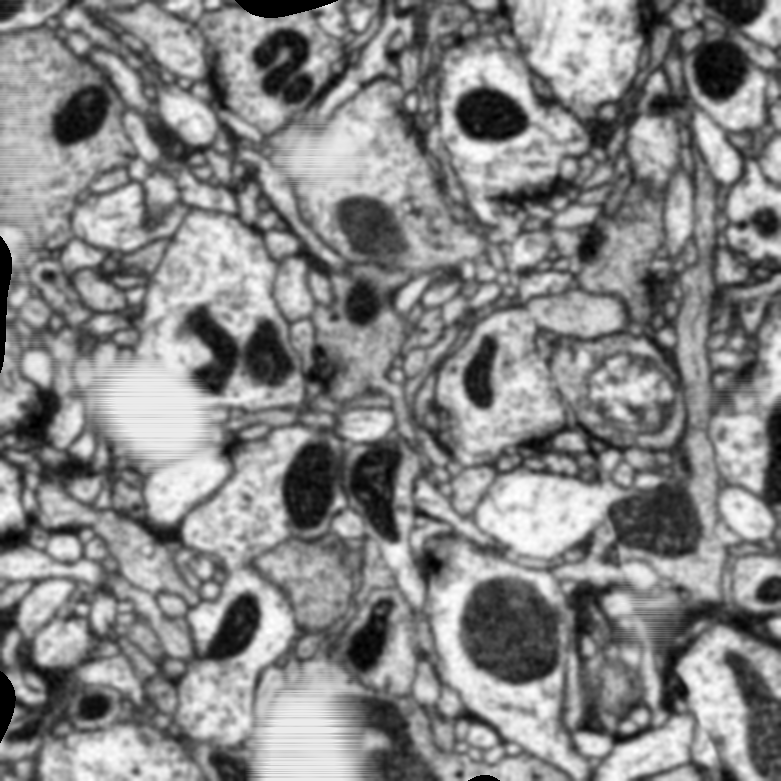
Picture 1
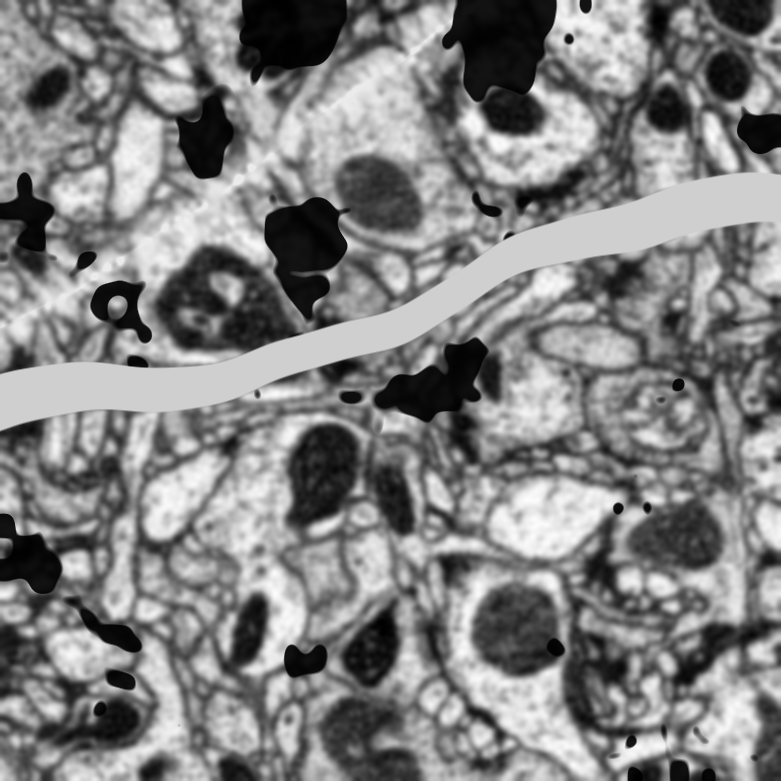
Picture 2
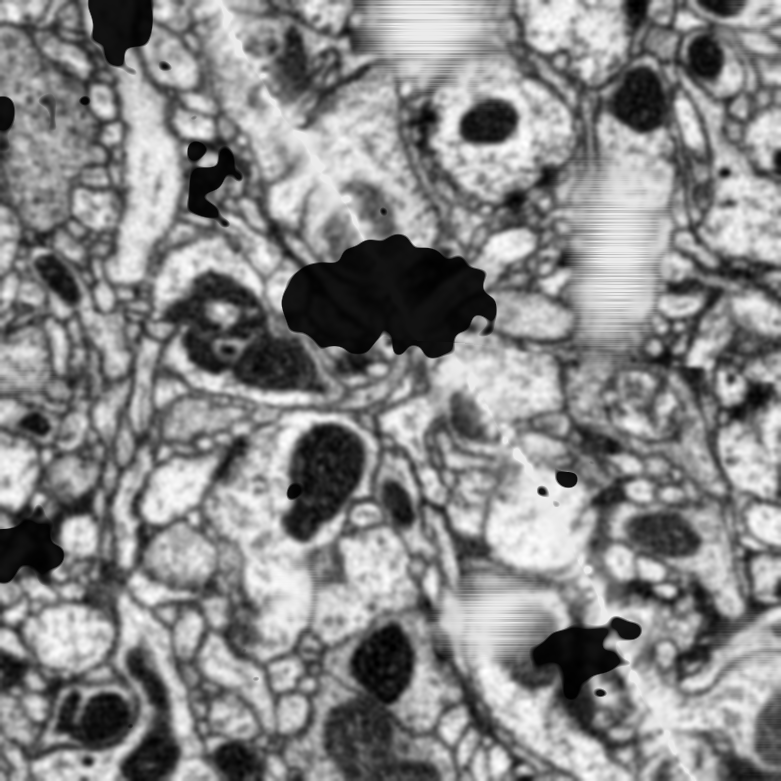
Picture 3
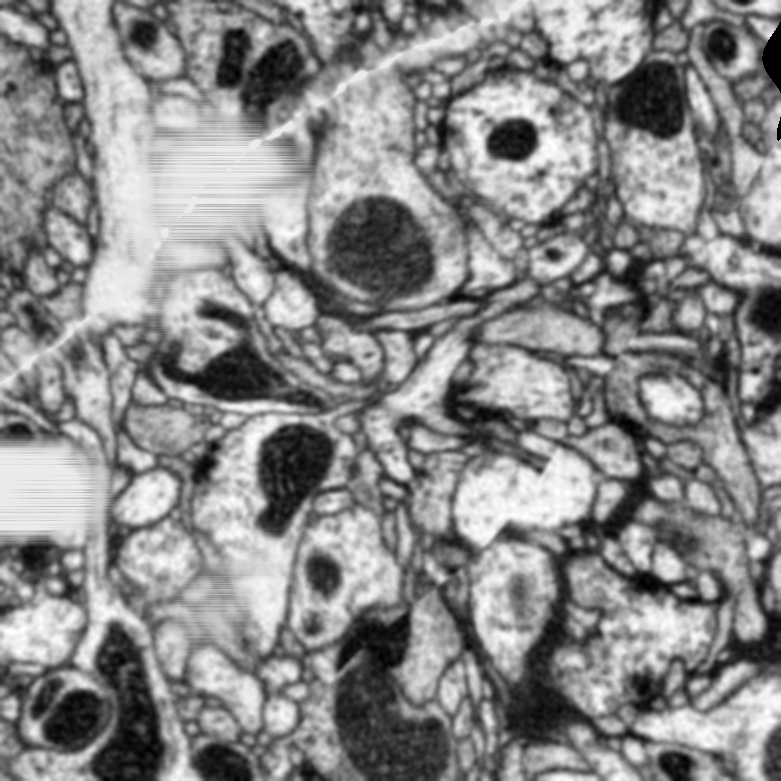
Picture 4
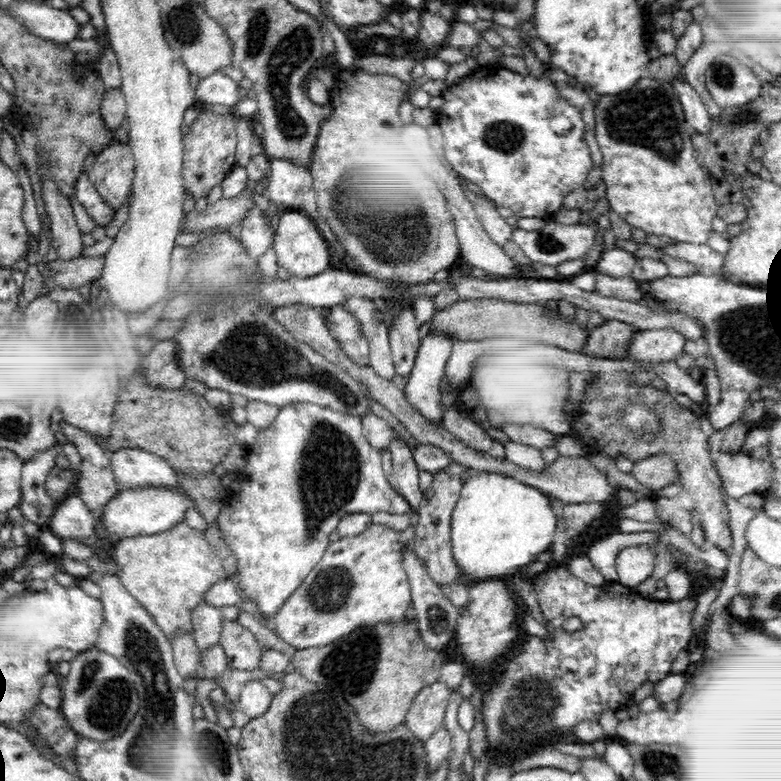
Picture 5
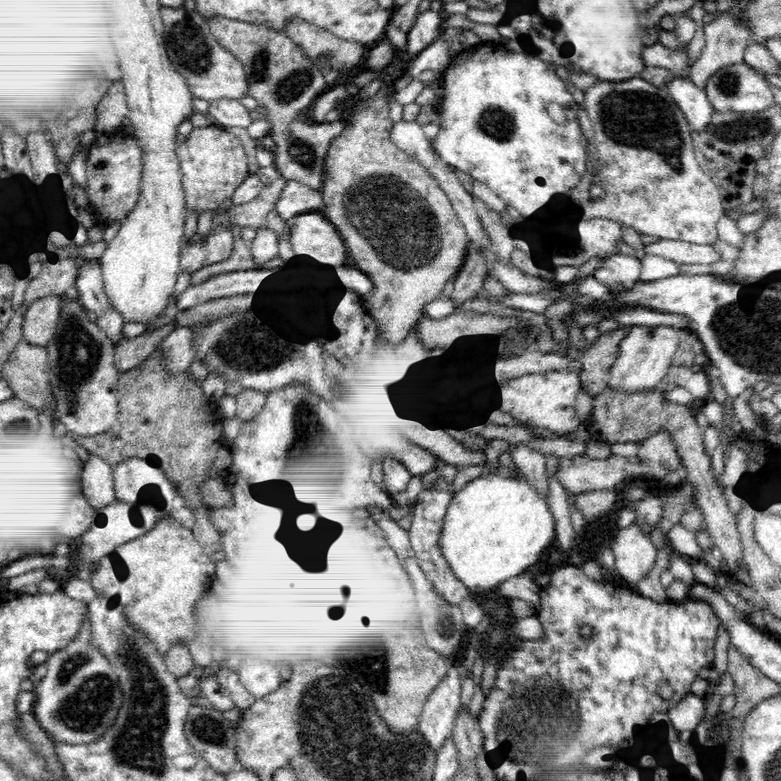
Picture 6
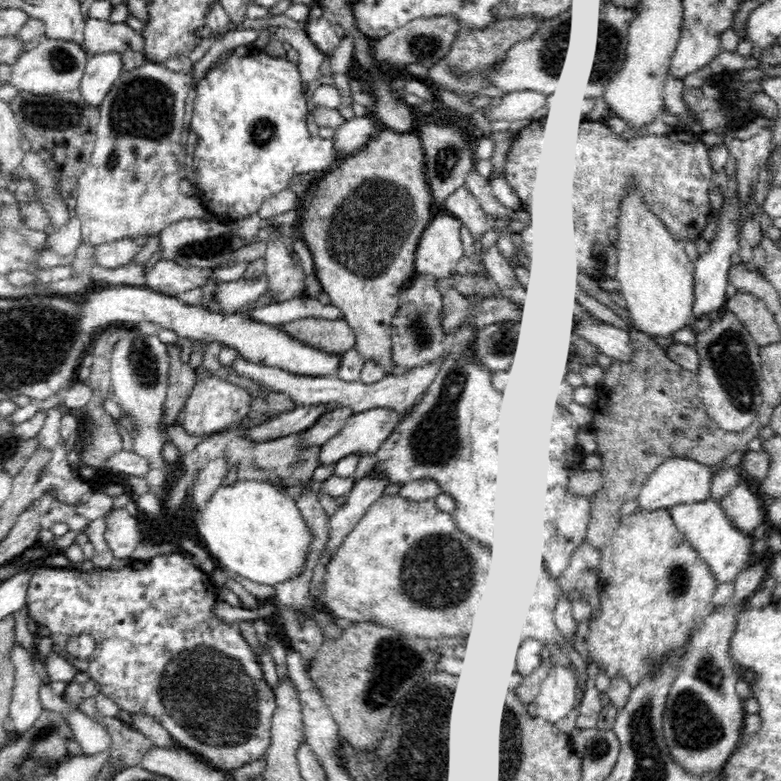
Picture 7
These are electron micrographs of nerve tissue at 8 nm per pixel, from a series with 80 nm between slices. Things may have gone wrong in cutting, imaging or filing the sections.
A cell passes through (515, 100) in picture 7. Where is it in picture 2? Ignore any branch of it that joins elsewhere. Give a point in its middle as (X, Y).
(174, 98)

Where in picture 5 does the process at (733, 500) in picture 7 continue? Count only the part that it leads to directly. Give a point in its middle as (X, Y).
(73, 520)

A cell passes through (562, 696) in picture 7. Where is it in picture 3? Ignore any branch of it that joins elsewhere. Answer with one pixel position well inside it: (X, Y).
(293, 709)

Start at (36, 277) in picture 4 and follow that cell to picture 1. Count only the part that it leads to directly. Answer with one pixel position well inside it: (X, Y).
(100, 294)

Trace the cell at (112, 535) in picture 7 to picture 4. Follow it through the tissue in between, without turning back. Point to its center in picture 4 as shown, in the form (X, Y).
(668, 566)

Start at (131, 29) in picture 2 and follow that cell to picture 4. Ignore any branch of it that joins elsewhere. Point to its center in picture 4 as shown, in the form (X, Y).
(155, 51)

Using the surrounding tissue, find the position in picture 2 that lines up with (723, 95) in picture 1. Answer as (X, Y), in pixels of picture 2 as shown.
(730, 103)

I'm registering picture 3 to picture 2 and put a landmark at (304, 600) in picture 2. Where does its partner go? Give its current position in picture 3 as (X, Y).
(310, 598)

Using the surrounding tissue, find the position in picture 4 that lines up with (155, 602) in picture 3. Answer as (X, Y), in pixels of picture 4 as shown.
(137, 601)

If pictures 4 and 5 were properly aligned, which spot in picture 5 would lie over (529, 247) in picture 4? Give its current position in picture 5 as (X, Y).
(518, 235)

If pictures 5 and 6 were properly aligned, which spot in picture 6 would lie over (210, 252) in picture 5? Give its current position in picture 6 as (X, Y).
(219, 247)

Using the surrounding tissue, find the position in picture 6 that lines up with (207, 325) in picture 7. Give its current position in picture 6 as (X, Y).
(573, 321)

